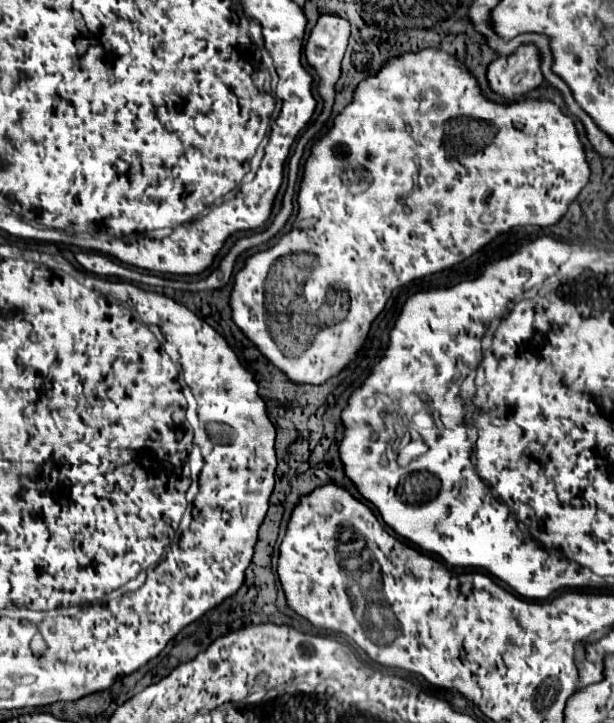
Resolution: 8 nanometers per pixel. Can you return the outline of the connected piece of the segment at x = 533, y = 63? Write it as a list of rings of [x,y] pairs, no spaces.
[[[519,45],[511,55],[497,57],[487,71],[489,85],[501,97],[527,93],[543,83],[541,51],[537,45]]]

